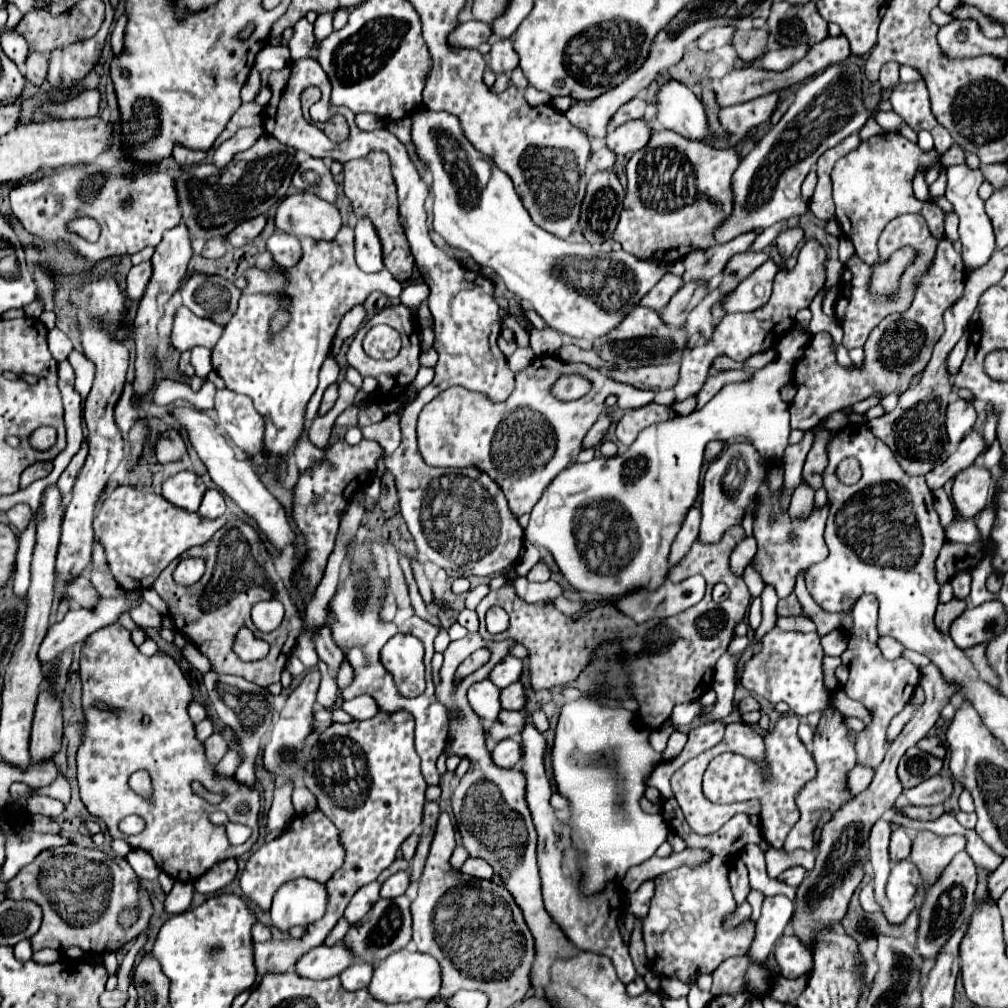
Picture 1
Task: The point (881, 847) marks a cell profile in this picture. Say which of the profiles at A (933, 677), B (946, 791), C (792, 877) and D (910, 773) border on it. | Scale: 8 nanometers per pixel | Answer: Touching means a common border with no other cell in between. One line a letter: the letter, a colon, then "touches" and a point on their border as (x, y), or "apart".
A: touches (868, 838)
B: apart
C: apart
D: apart

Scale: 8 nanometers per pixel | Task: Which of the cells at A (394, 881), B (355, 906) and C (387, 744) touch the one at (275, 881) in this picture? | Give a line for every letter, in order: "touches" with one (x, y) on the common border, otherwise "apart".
A: apart
B: apart
C: touches (340, 841)

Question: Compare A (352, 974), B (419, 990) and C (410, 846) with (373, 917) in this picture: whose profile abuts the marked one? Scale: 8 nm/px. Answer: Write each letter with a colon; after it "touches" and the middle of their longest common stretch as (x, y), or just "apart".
A: touches (365, 961)
B: touches (393, 952)
C: apart

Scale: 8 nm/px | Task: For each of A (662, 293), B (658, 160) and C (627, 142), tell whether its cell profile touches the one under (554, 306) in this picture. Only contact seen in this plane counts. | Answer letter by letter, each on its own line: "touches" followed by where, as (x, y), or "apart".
A: touches (650, 289)
B: touches (645, 260)
C: apart

